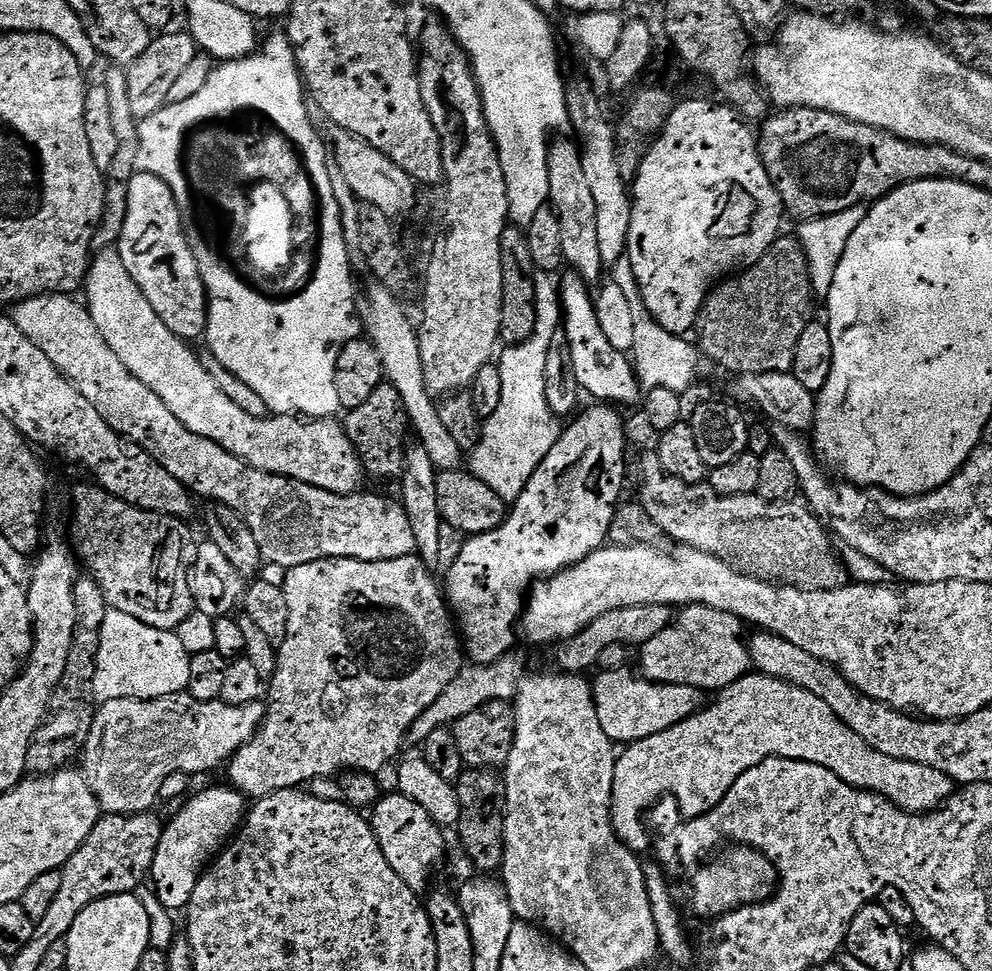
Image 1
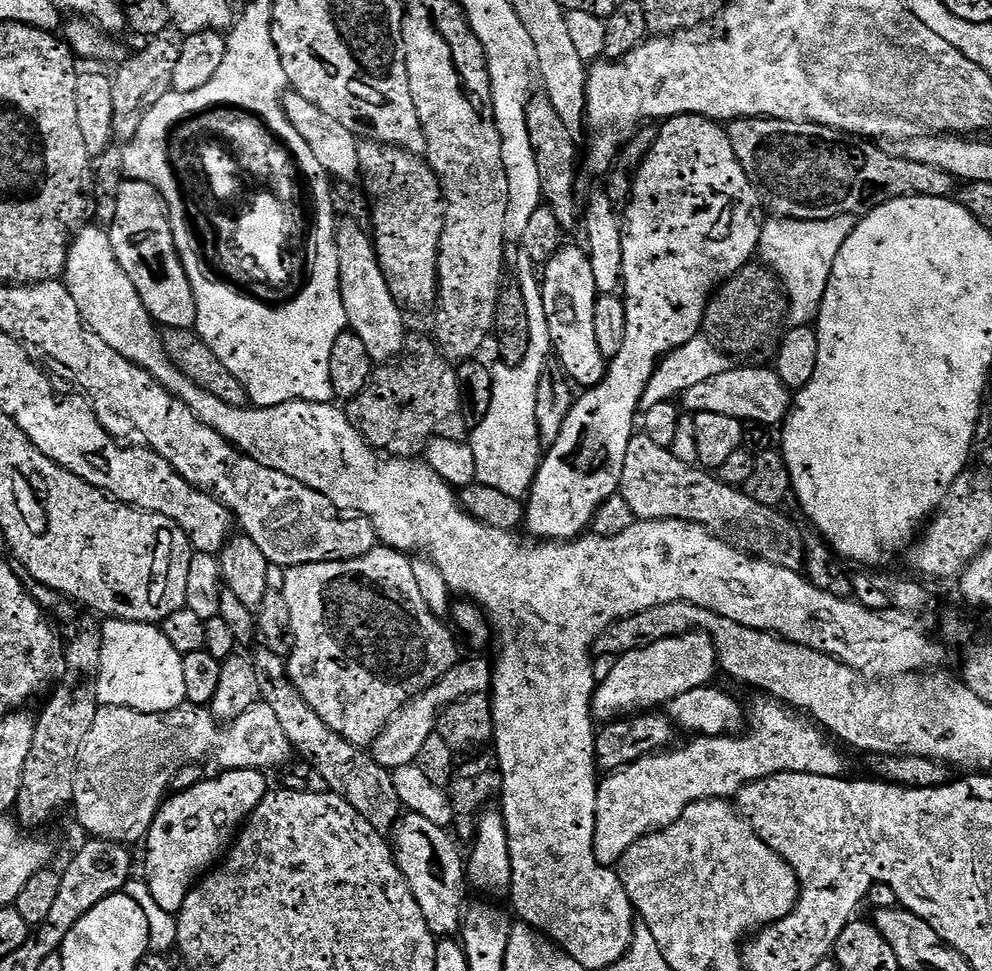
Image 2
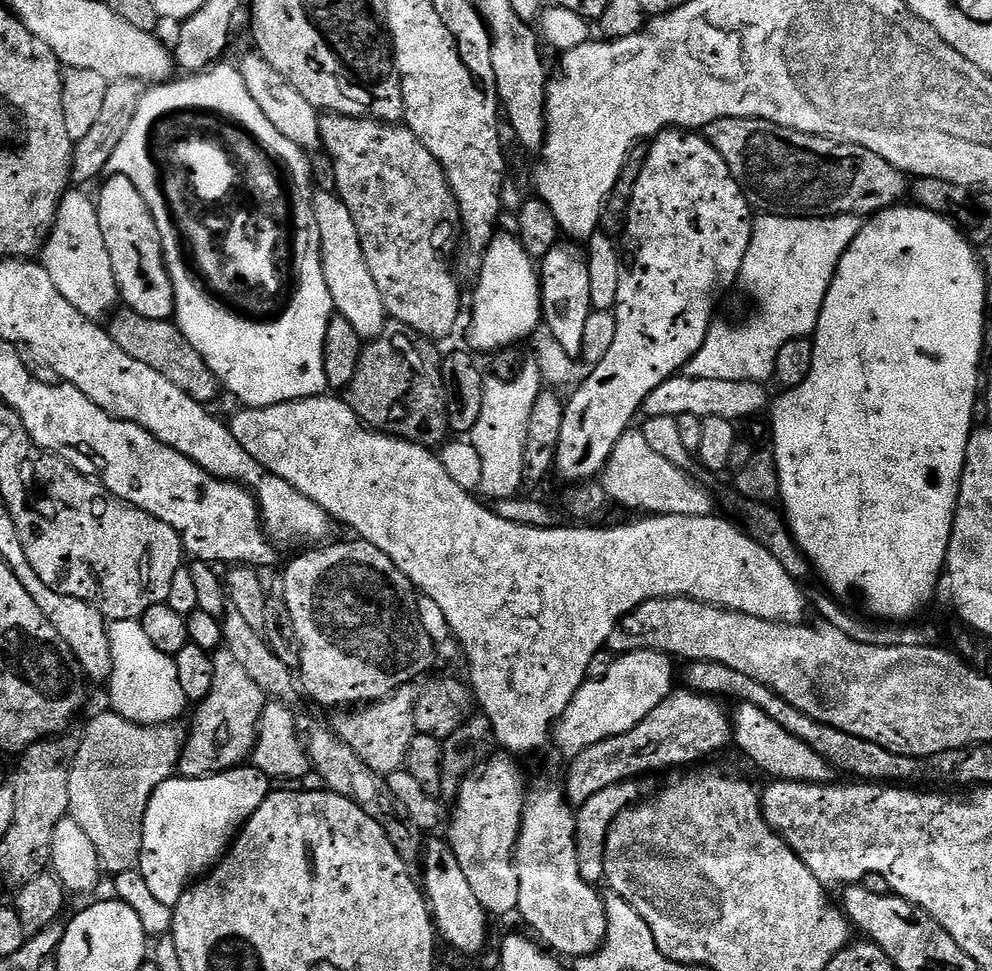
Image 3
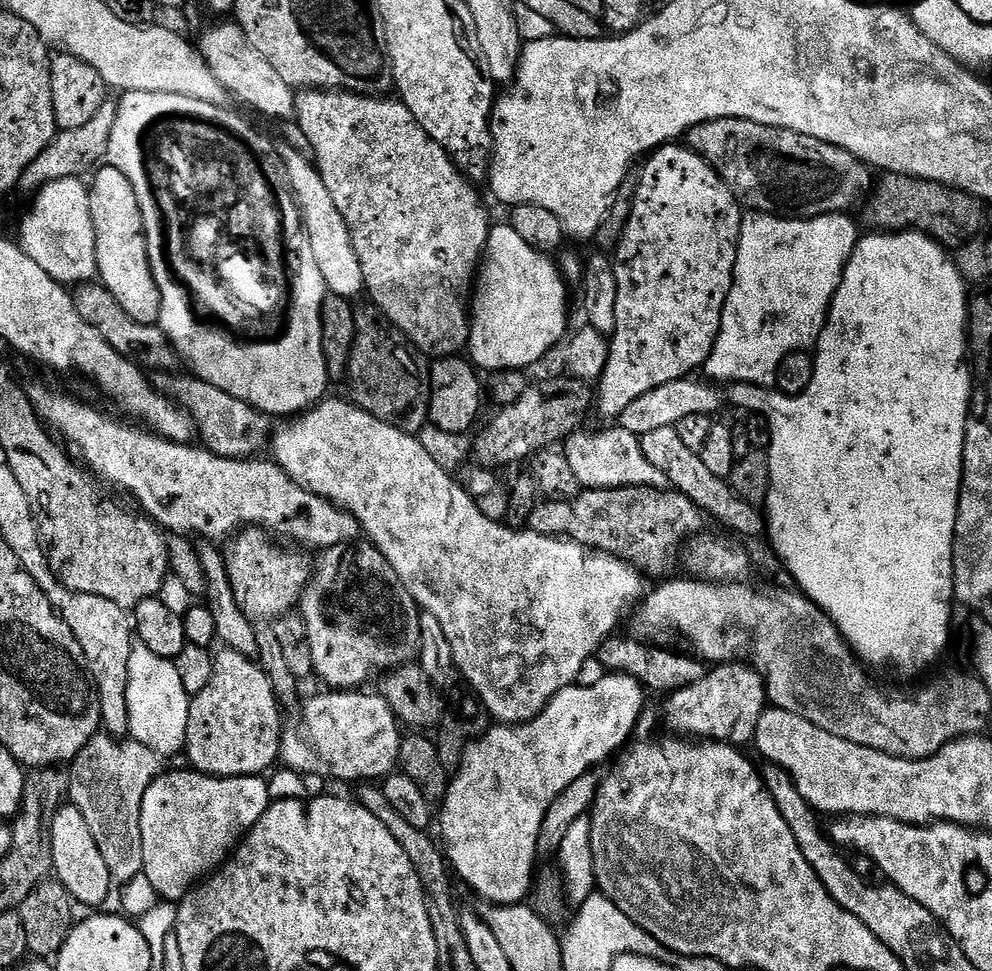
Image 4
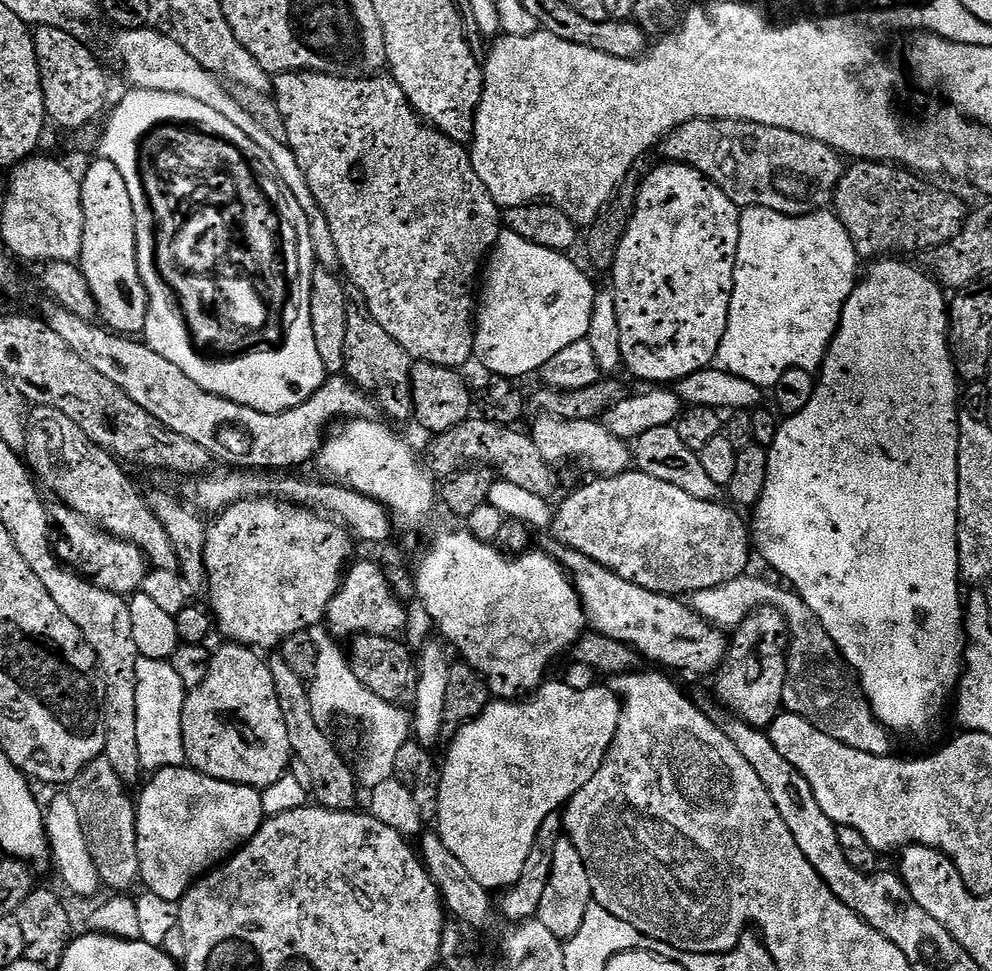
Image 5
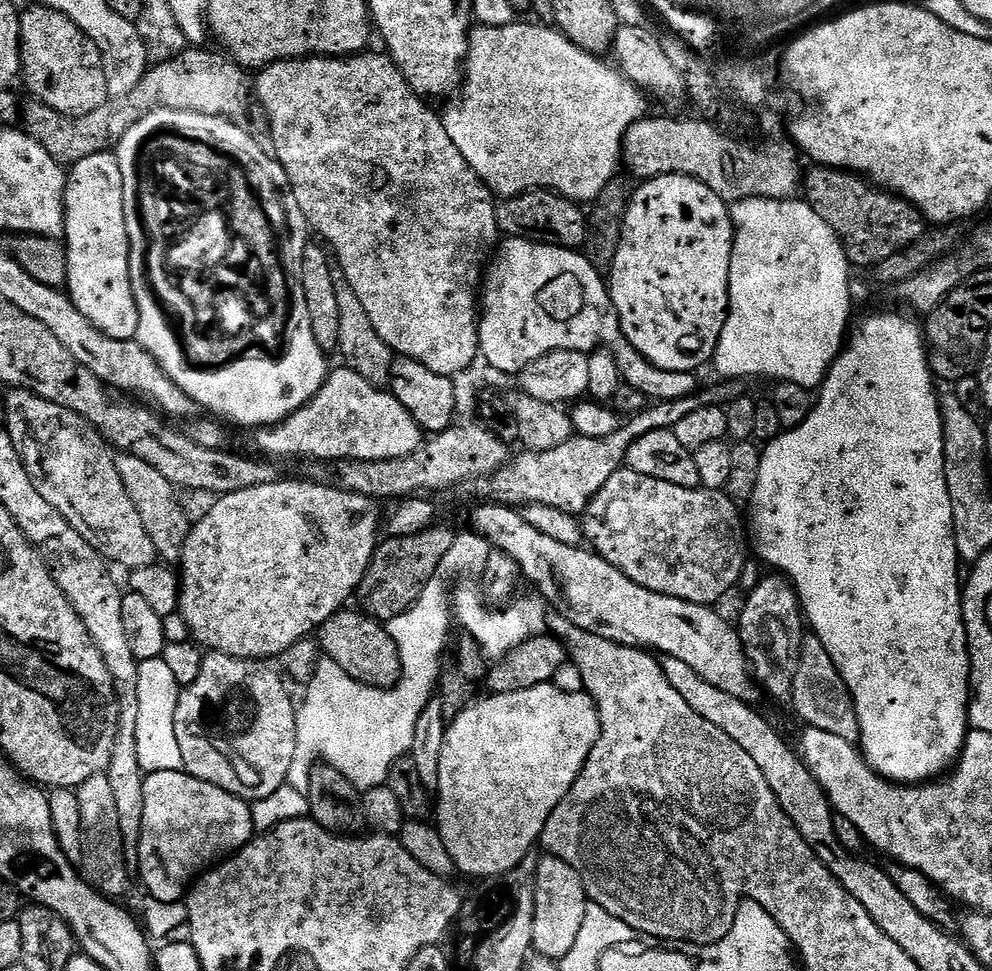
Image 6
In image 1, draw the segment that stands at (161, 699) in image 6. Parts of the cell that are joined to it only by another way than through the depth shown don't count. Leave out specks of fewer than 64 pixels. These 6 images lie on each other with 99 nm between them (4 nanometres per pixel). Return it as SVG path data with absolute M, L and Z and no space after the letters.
M108 611L102 622L100 645L96 655L96 673L92 695L97 701L114 698L153 700L187 693L190 682L190 656L178 642L175 631L158 630L130 618L130 614Z

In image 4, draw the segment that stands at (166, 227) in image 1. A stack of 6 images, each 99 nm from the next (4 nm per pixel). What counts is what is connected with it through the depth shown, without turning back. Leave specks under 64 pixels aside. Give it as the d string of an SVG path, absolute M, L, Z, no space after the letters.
M107 166L97 167L92 177L88 197L90 214L94 218L99 283L110 290L114 298L118 298L118 306L122 306L122 310L126 310L126 314L130 314L134 322L156 324L160 319L158 282L154 282L154 274L150 270L150 258L146 254L146 234L142 230L142 210L138 210L134 186L130 186L130 178L126 178L122 170Z

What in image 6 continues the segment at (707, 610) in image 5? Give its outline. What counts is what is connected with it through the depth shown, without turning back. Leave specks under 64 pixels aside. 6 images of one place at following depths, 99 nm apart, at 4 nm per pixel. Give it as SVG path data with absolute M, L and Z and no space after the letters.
M814 634L805 635L804 647L798 656L796 676L792 679L790 700L796 703L796 712L805 721L807 727L826 730L826 734L838 734L838 738L846 738L846 742L854 745L860 743L860 727L858 714L854 710L854 702L846 682L842 682L842 674L838 666L826 654L826 646Z

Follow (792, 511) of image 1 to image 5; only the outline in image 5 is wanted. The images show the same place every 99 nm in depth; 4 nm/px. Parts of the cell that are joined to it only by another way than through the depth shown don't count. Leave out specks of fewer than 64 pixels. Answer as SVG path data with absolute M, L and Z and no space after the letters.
M543 414L537 415L537 420L530 427L530 435L534 446L538 446L542 456L550 462L556 460L577 460L580 464L589 464L593 468L593 473L603 474L606 476L617 476L620 472L629 471L634 464L634 452L630 447L629 441L618 438L606 430L603 423L595 420L564 420L560 416L546 416Z

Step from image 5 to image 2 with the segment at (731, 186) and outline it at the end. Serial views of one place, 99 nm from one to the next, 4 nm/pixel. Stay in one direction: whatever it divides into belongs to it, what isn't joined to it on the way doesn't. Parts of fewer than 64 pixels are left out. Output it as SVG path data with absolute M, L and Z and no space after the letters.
M746 116L743 120L731 121L726 131L730 146L734 146L734 154L738 154L738 162L742 162L742 170L746 170L746 174L758 185L765 209L781 220L825 220L851 215L859 218L891 200L907 196L951 197L958 188L956 177L938 166L892 156L882 151L879 144L865 140L863 136L851 136L830 126L771 120L768 116Z

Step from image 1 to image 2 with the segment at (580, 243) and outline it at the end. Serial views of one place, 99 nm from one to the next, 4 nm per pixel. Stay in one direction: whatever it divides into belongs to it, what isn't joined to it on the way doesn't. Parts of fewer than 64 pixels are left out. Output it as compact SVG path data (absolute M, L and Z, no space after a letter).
M536 94L526 106L526 130L530 136L530 146L534 150L534 166L538 166L543 203L554 210L554 218L558 218L565 233L572 234L578 228L576 196L572 193L576 188L576 142L572 138L573 129L568 128L562 118L558 118L558 110L554 110L547 96Z

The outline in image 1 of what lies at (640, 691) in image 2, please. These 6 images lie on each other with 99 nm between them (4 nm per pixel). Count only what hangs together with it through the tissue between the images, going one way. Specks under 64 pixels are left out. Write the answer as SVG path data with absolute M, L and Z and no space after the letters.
M690 604L675 617L672 626L662 630L639 649L644 679L653 684L685 684L701 690L719 690L747 676L752 668L746 625L734 614L710 606Z

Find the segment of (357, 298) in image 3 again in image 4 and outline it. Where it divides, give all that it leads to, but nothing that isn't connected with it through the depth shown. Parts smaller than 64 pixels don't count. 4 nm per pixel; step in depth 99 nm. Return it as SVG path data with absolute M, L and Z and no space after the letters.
M285 147L282 152L288 164L290 184L296 195L298 206L302 210L304 228L310 238L310 250L314 250L314 258L318 262L318 270L326 282L329 293L334 296L356 298L365 291L362 266L358 266L358 256L354 254L354 244L350 242L350 230L346 226L346 218L334 206L334 198L330 190L326 190L326 182L322 182L322 174L315 163L306 162L291 147Z

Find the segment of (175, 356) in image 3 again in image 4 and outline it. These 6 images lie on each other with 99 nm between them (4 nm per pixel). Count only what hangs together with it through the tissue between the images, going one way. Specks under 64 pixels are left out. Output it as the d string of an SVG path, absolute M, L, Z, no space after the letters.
M89 282L79 285L75 289L72 301L78 310L78 318L82 318L86 326L94 326L94 330L102 334L105 342L114 346L114 350L127 360L133 360L149 373L172 374L179 369L176 367L182 364L182 360L175 346L168 341L168 335L156 324L134 322L134 318L130 318L130 314L126 314L126 310L118 306L118 298L114 298L114 294L110 294L110 290L106 290L103 284Z

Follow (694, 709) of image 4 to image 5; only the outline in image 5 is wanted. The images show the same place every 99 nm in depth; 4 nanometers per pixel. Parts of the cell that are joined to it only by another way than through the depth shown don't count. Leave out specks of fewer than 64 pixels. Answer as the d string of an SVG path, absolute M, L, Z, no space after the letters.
M775 606L756 609L731 633L728 655L714 679L719 703L736 719L767 730L780 715L784 708L784 683L788 677L789 639L786 618Z

